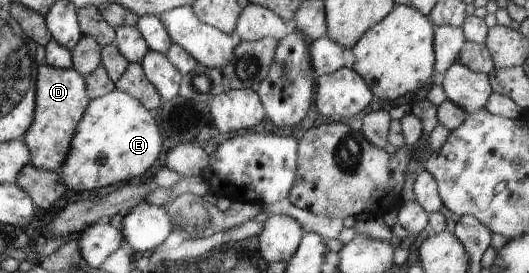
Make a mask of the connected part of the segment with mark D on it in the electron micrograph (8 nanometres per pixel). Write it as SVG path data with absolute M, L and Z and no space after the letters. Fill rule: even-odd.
M48 64L38 67L35 119L27 133L19 138L22 143L27 144L33 166L58 172L67 158L76 128L91 100L87 92L86 77L80 75L75 68L55 68Z

